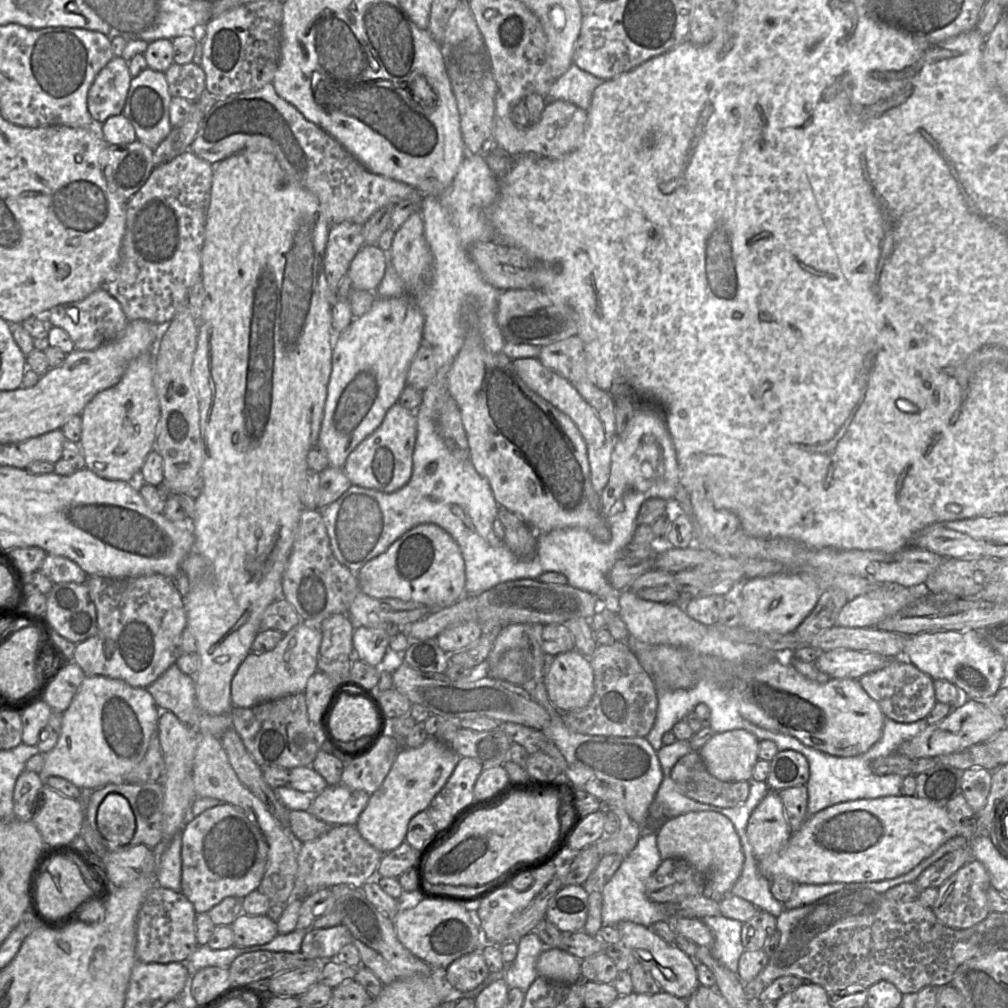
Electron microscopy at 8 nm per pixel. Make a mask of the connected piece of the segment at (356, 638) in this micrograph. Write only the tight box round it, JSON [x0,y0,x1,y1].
[353,626,389,667]

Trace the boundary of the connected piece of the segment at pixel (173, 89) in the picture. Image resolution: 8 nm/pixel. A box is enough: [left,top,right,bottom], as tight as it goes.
[164,62,205,102]

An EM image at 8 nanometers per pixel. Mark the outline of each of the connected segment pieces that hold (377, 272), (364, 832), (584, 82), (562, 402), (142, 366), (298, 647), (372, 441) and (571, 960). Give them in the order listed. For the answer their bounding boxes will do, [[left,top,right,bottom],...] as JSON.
[[348,245,388,292],[356,737,460,854],[546,62,602,111],[513,358,615,494],[80,353,160,482],[231,622,322,708],[343,401,417,493],[536,948,582,984]]

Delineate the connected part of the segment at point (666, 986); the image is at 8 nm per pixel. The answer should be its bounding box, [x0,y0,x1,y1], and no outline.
[616,921,700,1000]

